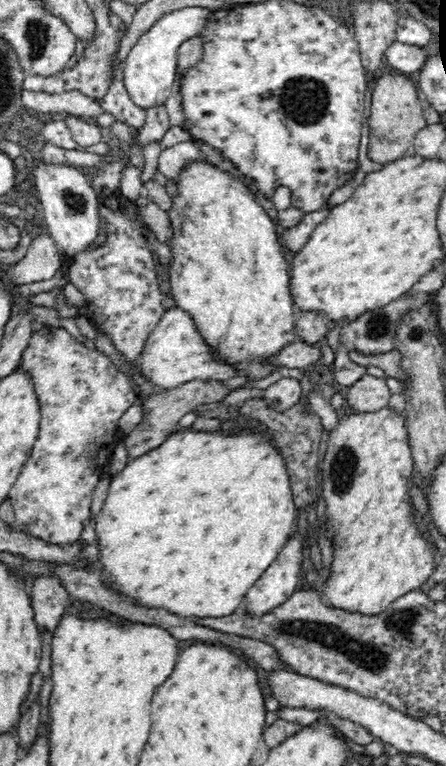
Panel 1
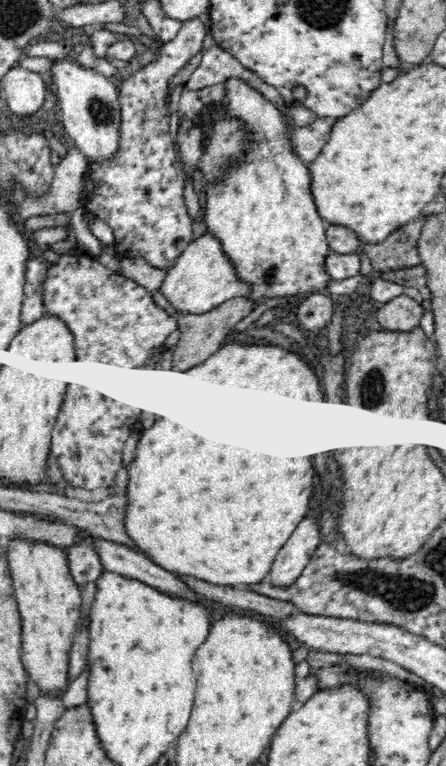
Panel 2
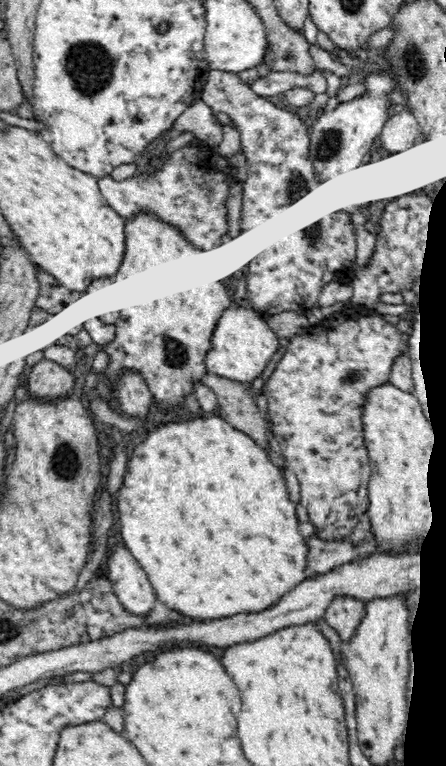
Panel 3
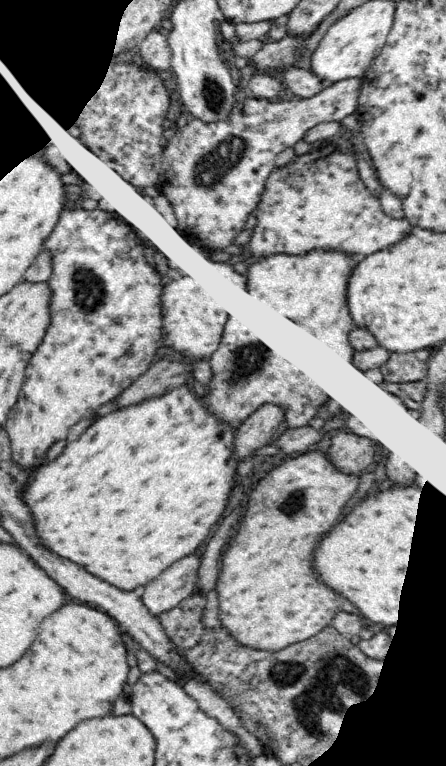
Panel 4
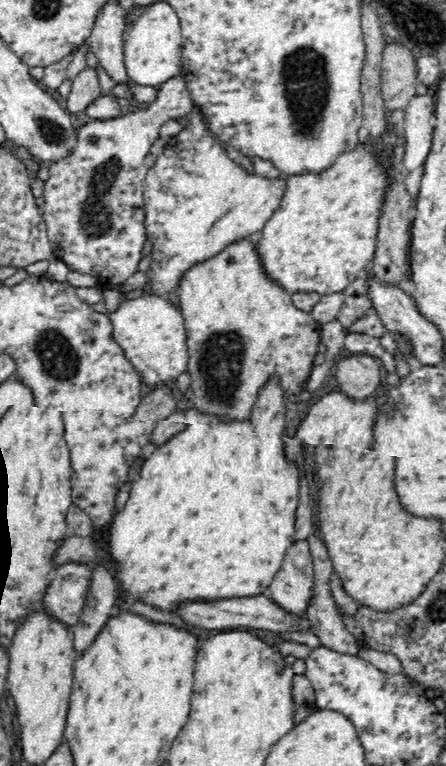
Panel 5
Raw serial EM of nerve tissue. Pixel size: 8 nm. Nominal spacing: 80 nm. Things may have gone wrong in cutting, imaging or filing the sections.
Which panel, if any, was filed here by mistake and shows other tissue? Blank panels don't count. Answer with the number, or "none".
none

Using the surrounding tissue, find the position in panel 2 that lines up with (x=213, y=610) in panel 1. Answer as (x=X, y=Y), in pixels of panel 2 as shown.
(x=244, y=574)

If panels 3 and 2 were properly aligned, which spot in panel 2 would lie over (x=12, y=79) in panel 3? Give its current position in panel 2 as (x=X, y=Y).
(x=406, y=28)

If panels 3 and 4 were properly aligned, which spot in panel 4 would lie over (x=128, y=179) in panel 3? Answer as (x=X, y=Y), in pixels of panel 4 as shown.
(x=384, y=215)

